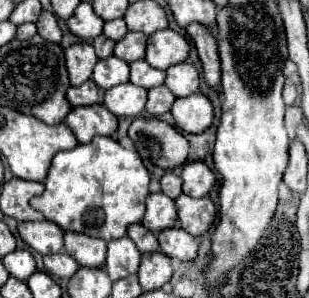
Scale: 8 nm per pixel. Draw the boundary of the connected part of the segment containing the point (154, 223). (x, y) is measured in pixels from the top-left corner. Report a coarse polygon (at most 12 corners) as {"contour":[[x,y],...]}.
{"contour":[[147,196],[143,226],[155,234],[177,222],[175,202]]}

